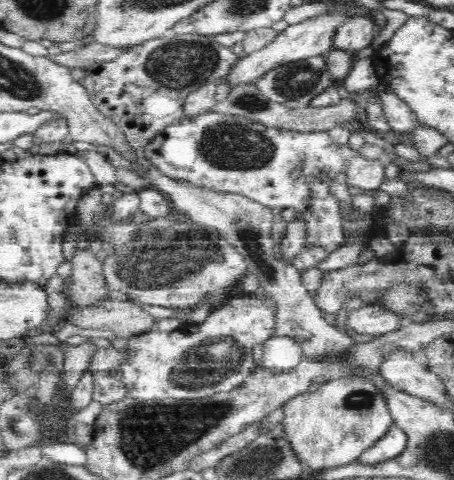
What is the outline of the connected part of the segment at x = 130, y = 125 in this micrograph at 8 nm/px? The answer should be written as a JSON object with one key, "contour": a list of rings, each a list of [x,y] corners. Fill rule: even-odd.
{"contour":[[[196,34],[165,36],[144,42],[141,46],[122,52],[114,60],[99,61],[86,68],[86,76],[78,81],[78,85],[86,90],[91,102],[102,114],[116,121],[116,125],[136,149],[138,157],[148,163],[141,154],[143,144],[159,130],[186,118],[184,114],[185,95],[192,90],[200,89],[208,82],[222,80],[240,59],[231,51],[214,40],[213,37],[202,37]]]}

